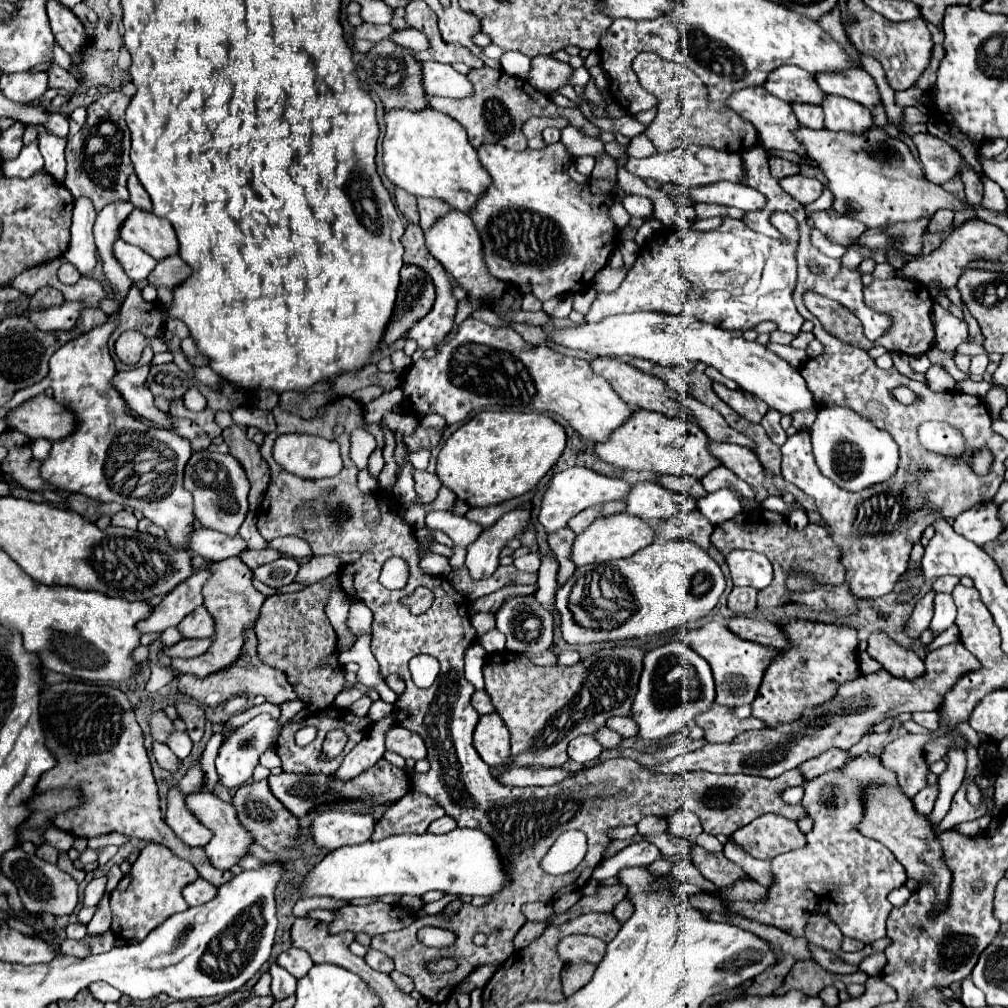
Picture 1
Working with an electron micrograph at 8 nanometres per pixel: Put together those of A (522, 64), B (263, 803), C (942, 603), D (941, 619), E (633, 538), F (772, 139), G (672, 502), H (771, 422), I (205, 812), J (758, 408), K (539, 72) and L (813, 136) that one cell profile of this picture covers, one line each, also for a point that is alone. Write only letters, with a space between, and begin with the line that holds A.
A
B
C D
E
F
G
H
I
J
K
L

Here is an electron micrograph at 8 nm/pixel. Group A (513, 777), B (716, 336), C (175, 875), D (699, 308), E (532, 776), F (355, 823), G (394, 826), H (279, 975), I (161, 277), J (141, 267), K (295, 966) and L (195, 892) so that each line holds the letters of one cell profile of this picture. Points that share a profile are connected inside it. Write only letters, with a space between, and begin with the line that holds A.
A E
B
C
D
F
G
H
I
J
K
L

